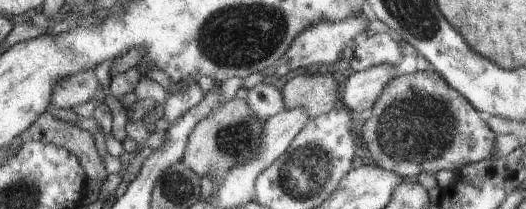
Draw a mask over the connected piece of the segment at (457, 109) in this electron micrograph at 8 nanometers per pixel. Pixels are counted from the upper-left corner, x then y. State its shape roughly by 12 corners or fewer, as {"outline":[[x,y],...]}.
{"outline":[[434,70],[390,80],[360,137],[401,177],[494,158],[495,131]]}

